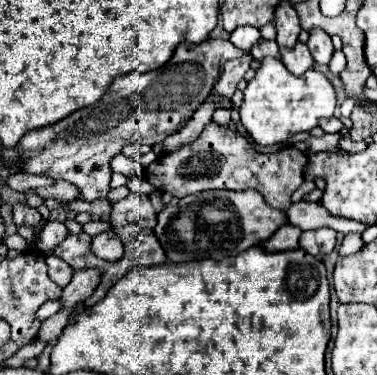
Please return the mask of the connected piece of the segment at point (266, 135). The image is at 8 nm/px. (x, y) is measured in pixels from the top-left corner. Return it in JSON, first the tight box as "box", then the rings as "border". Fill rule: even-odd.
{"box":[239,58,335,146],"border":[[[277,58],[261,60],[261,68],[247,84],[245,100],[239,108],[241,124],[261,146],[285,142],[303,130],[309,132],[311,128],[319,126],[319,118],[333,116],[333,110],[335,110],[335,90],[333,84],[321,72],[311,68],[311,72],[295,76]]]}

